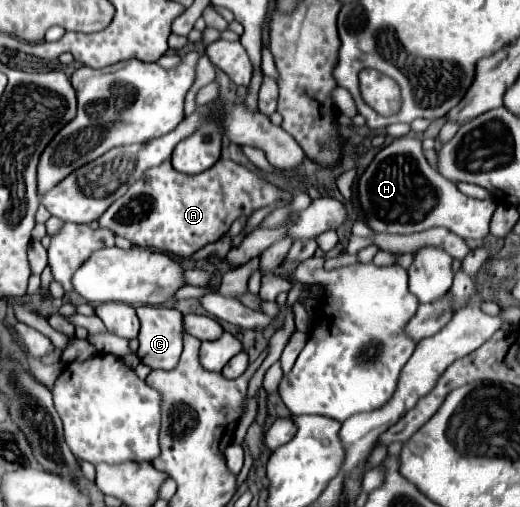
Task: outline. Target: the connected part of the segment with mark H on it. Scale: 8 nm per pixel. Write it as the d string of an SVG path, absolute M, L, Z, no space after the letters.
M403 136L385 146L357 184L357 198L365 224L373 232L415 234L429 228L447 228L463 240L483 240L489 234L489 222L497 208L493 200L475 200L459 192L457 184L443 178L423 156L421 140Z

